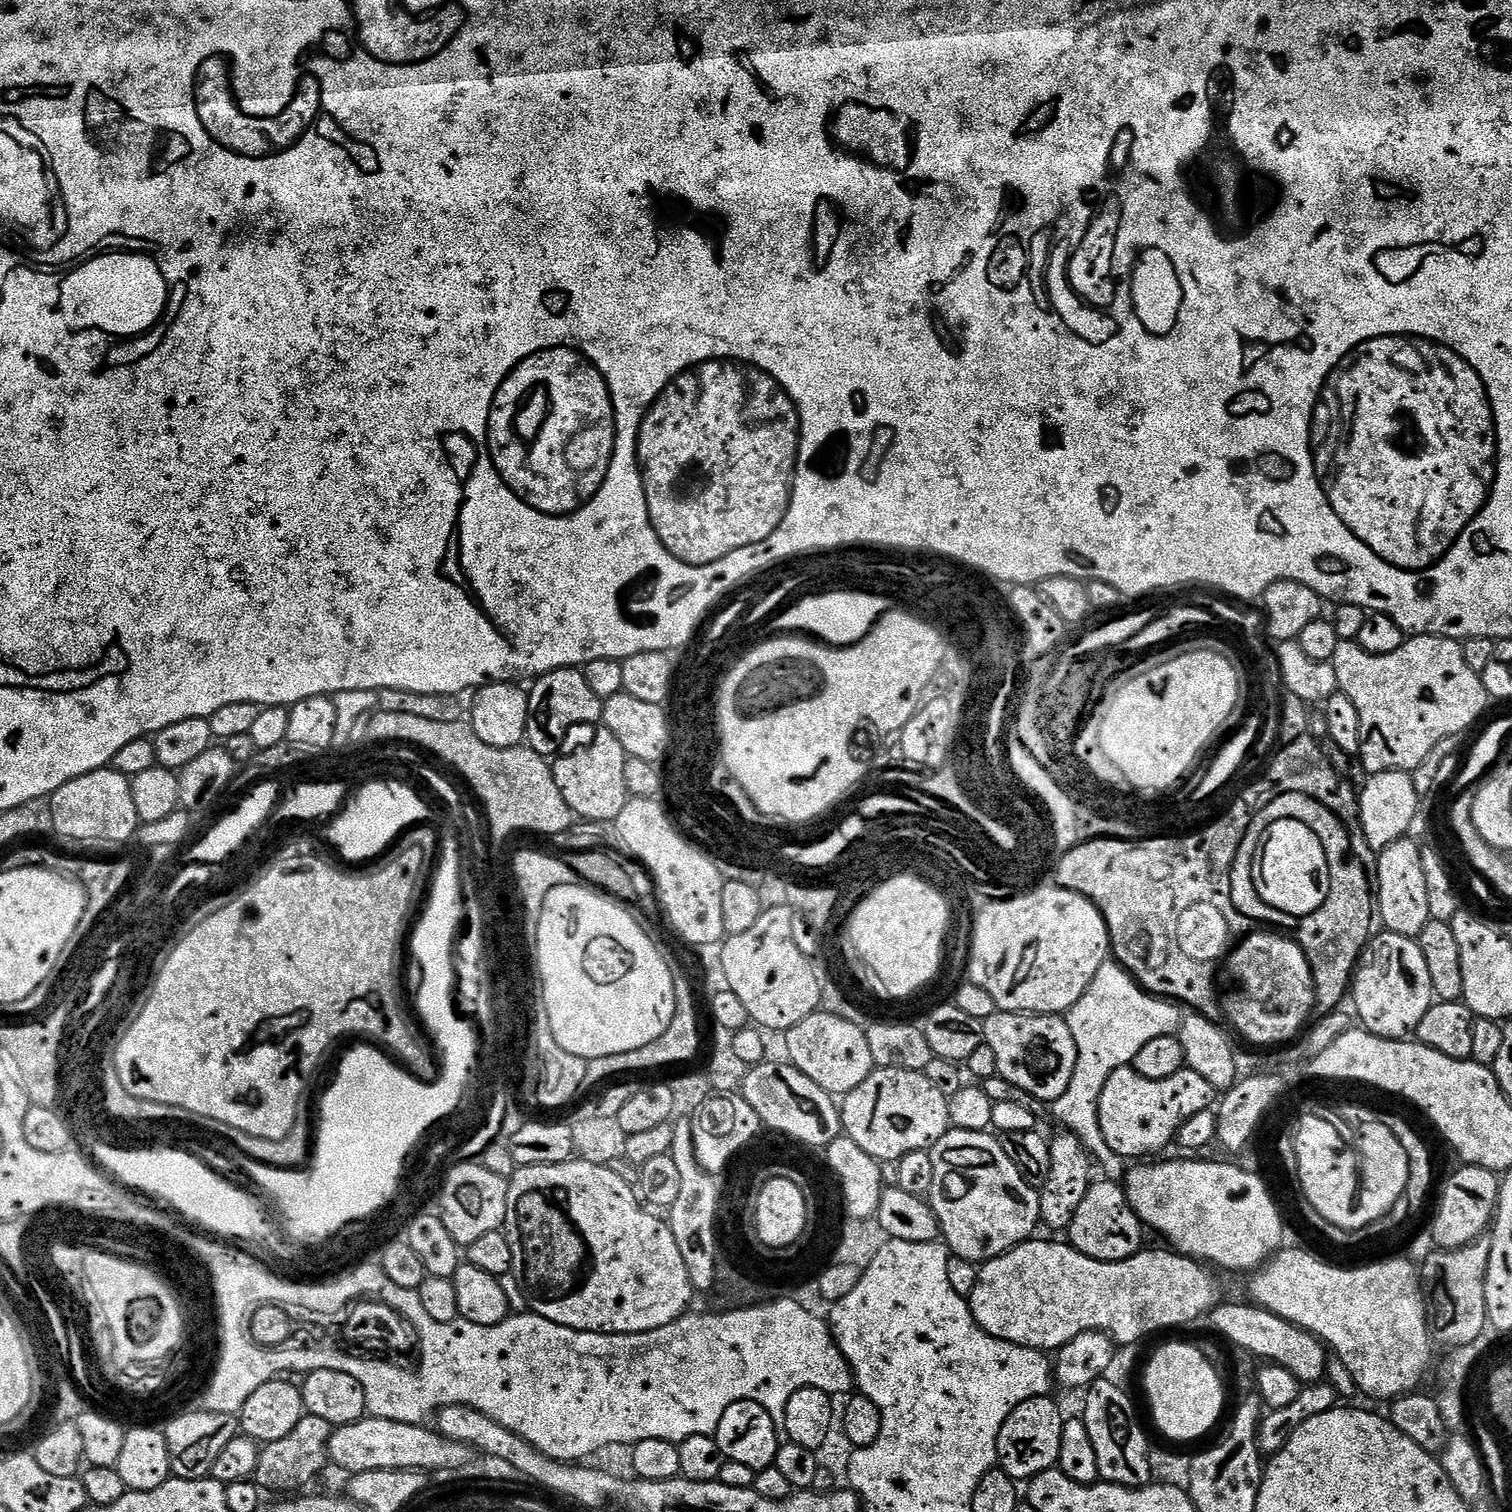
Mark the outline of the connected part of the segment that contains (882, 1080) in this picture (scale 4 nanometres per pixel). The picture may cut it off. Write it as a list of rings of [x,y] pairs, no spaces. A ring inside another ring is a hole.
[[[877,1067],[866,1078],[866,1082],[862,1082],[862,1086],[858,1086],[843,1097],[839,1110],[843,1135],[858,1142],[858,1146],[862,1146],[862,1150],[866,1150],[866,1154],[870,1154],[870,1158],[878,1162],[885,1162],[884,1160],[895,1162],[911,1152],[925,1151],[950,1130],[948,1097],[943,1096],[930,1083],[930,1078],[926,1078],[923,1071]]]

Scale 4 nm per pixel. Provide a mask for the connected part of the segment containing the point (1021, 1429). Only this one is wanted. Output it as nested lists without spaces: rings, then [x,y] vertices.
[[[1051,1395],[1030,1398],[1022,1402],[1006,1418],[998,1434],[996,1463],[998,1468],[1015,1482],[1033,1480],[1038,1474],[1057,1467],[1062,1450],[1062,1430],[1065,1417],[1059,1413],[1057,1401]]]

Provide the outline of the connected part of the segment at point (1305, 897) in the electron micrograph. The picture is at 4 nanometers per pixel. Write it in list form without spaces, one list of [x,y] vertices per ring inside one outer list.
[[[1276,822],[1264,834],[1253,862],[1253,882],[1263,902],[1274,910],[1303,918],[1314,914],[1330,894],[1330,873],[1318,838],[1302,822]]]

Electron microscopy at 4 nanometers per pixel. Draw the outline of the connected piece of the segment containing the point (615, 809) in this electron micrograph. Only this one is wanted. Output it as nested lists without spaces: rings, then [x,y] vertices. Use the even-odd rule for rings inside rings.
[[[600,726],[593,732],[596,733],[585,748],[577,752],[565,751],[551,761],[554,782],[558,782],[558,790],[562,790],[566,806],[570,806],[572,813],[579,819],[581,816],[584,820],[614,822],[630,798],[626,790],[626,762],[629,755],[622,742],[618,742],[608,728]]]

